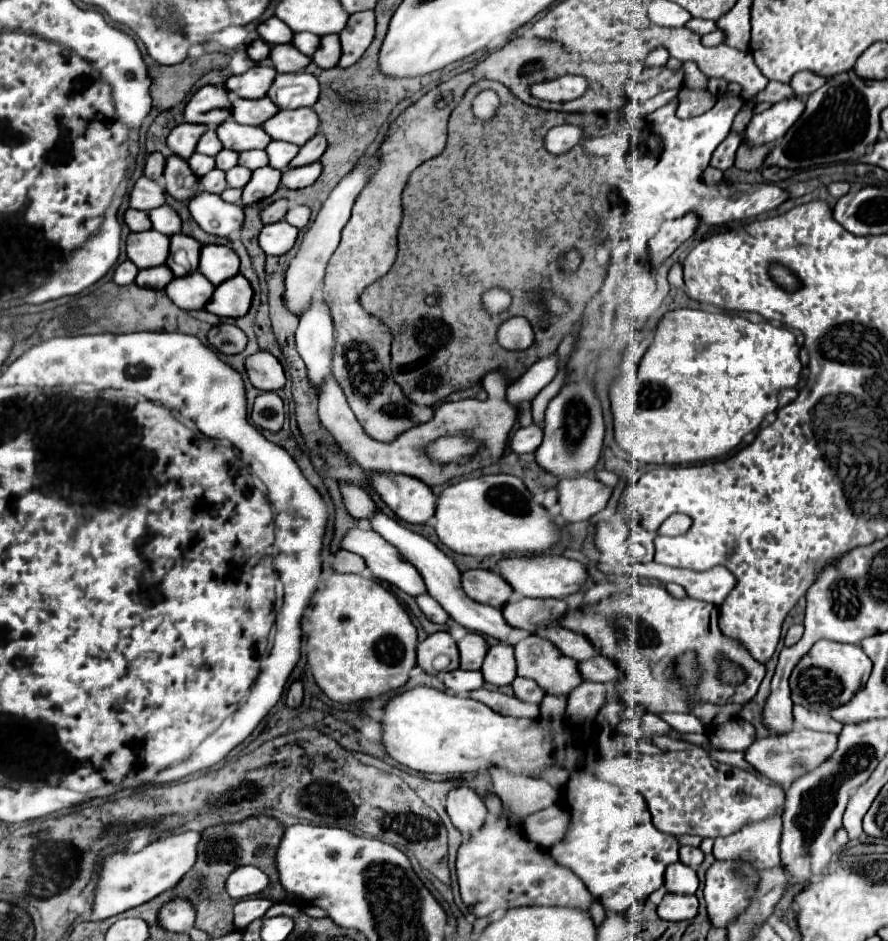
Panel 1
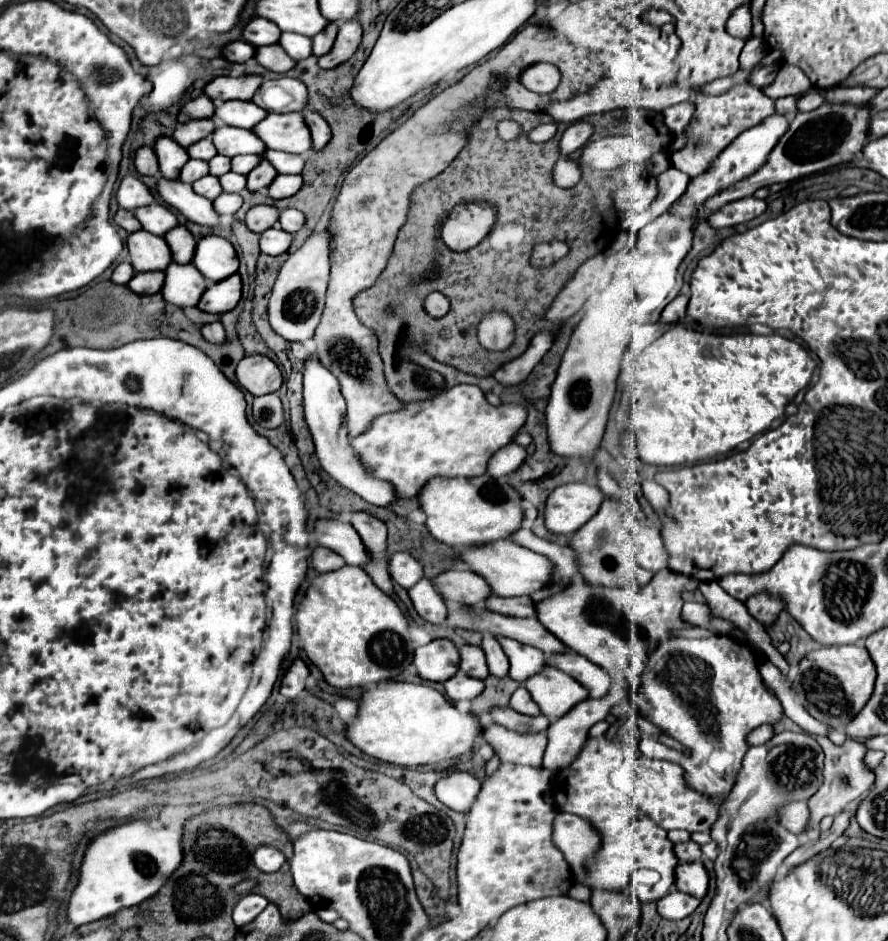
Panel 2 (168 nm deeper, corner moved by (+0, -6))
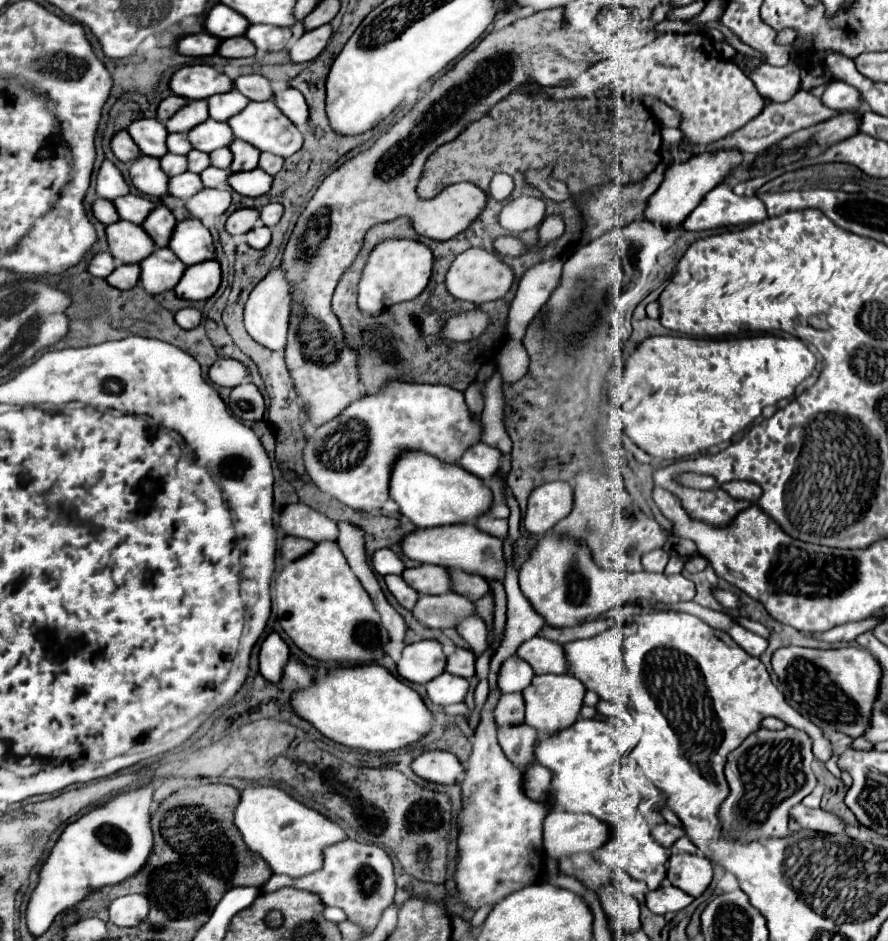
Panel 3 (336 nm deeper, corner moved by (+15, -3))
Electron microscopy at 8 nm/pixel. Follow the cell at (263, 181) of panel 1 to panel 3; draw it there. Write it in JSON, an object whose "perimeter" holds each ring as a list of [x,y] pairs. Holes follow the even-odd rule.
{"perimeter":[[[234,140],[234,144],[230,144],[230,150],[234,154],[234,162],[230,166],[230,172],[248,172],[258,168],[258,156],[260,150],[252,148],[252,144],[242,142],[242,140]]]}

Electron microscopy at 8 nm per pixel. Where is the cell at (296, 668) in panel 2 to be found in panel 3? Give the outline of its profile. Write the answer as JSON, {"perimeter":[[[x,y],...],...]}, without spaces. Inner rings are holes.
{"perimeter":[[[272,632],[264,642],[262,642],[262,648],[260,648],[260,674],[270,682],[270,684],[276,684],[282,680],[282,674],[284,674],[284,666],[290,658],[290,652],[288,652],[288,646],[286,642],[276,634]]]}

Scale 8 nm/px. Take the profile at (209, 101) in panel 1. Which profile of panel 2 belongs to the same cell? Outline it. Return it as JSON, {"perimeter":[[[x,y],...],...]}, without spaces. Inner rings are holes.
{"perimeter":[[[201,95],[201,97],[197,97],[197,99],[193,99],[181,107],[177,121],[185,123],[191,119],[207,119],[207,117],[213,117],[213,103],[209,97]]]}

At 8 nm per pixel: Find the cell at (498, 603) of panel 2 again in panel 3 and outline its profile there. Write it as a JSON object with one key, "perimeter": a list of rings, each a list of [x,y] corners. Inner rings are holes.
{"perimeter":[[[450,572],[450,574],[452,574],[452,590],[460,596],[466,596],[468,600],[476,602],[478,598],[490,594],[490,584],[484,578],[468,576],[466,572]]]}

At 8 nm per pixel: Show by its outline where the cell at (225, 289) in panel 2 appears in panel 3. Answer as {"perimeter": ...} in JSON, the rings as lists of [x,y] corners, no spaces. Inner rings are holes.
{"perimeter":[[[208,260],[204,264],[194,264],[192,268],[186,268],[174,292],[178,298],[186,298],[192,302],[208,300],[216,294],[220,280],[222,280],[220,264],[216,260]]]}

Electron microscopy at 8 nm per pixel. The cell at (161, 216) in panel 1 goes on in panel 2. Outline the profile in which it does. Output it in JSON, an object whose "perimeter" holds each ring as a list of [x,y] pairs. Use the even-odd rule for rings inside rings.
{"perimeter":[[[151,203],[147,207],[139,207],[133,211],[133,215],[139,219],[145,231],[163,237],[171,227],[177,225],[177,217],[163,205]]]}

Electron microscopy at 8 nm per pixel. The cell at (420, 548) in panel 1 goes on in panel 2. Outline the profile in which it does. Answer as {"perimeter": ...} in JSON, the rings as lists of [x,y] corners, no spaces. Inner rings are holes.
{"perimeter":[[[497,637],[499,643],[503,645],[503,651],[509,657],[509,677],[517,683],[523,683],[531,675],[539,673],[545,665],[545,655],[537,647],[507,639],[507,637]]]}

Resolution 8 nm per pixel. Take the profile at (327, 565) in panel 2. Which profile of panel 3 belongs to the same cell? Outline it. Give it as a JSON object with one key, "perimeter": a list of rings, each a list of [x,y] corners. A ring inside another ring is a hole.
{"perimeter":[[[286,536],[282,540],[282,558],[286,562],[294,562],[300,556],[306,556],[308,552],[314,550],[316,544],[312,544],[312,540],[304,540],[304,538],[294,538],[294,536]]]}

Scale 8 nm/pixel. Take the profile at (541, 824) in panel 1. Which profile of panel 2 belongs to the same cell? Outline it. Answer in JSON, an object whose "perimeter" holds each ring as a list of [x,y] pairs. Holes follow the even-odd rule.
{"perimeter":[[[559,813],[553,823],[553,843],[565,855],[573,873],[579,875],[587,859],[599,851],[601,837],[589,821],[571,813]]]}

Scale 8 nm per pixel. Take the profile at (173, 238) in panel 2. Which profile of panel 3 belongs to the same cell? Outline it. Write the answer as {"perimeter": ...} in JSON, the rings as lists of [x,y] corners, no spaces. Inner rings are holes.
{"perimeter":[[[158,204],[152,210],[152,214],[144,220],[142,228],[150,234],[150,238],[154,240],[154,244],[158,248],[166,248],[168,242],[170,242],[170,238],[172,238],[174,228],[176,228],[176,220],[174,220],[172,212],[166,206]]]}

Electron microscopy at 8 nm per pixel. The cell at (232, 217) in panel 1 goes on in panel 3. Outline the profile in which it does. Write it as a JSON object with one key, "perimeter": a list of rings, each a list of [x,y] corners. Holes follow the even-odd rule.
{"perimeter":[[[142,156],[138,162],[132,162],[130,180],[146,196],[162,198],[168,194],[168,176],[160,168],[160,160]]]}

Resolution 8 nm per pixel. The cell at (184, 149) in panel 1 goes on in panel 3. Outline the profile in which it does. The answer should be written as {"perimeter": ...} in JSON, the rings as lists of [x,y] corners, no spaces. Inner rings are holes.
{"perimeter":[[[190,100],[176,116],[166,122],[168,132],[190,132],[194,126],[208,120],[208,104],[206,100]]]}

